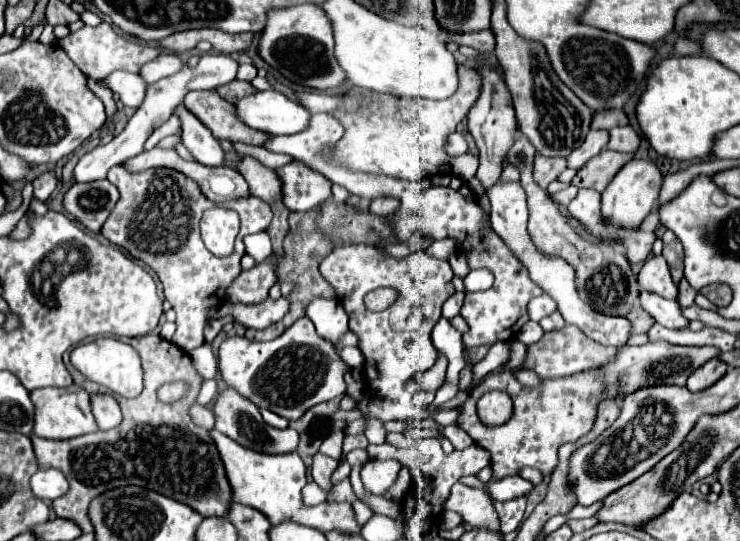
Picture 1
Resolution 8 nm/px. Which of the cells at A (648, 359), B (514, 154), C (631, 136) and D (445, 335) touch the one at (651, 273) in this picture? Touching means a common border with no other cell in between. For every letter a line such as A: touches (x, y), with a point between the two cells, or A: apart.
A: apart
B: touches (639, 282)
C: apart
D: apart

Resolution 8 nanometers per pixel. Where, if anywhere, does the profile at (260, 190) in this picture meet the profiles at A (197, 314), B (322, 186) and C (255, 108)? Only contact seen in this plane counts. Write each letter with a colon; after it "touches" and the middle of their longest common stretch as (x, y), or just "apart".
A: touches (261, 200)
B: touches (281, 183)
C: apart

